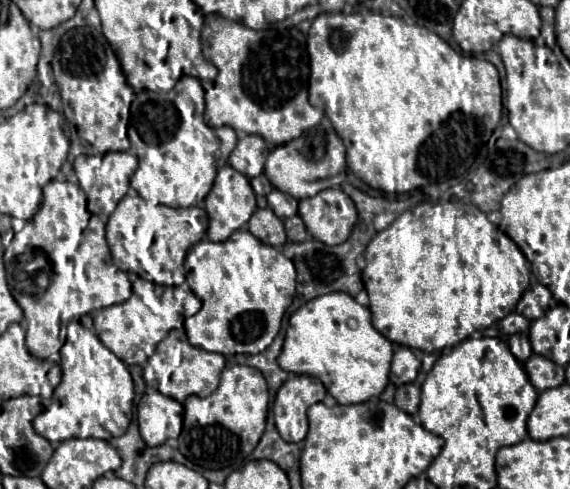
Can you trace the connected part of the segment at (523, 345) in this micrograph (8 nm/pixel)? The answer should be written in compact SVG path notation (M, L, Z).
M521 332L521 334L513 334L513 336L509 338L509 348L511 348L513 356L517 356L519 362L525 362L525 360L533 354L529 336L527 336L525 332Z

